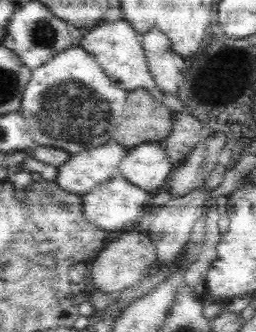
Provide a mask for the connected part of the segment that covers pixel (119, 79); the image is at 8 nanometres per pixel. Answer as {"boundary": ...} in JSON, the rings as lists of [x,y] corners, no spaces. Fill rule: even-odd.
{"boundary":[[[115,20],[109,24],[95,26],[80,41],[80,47],[84,48],[89,54],[92,54],[107,73],[107,76],[113,81],[113,84],[121,87],[125,91],[132,91],[143,88],[148,90],[162,105],[171,108],[171,110],[185,110],[185,106],[173,96],[167,94],[157,87],[153,75],[150,73],[147,64],[146,54],[140,41],[141,35],[137,34],[127,22]]]}

